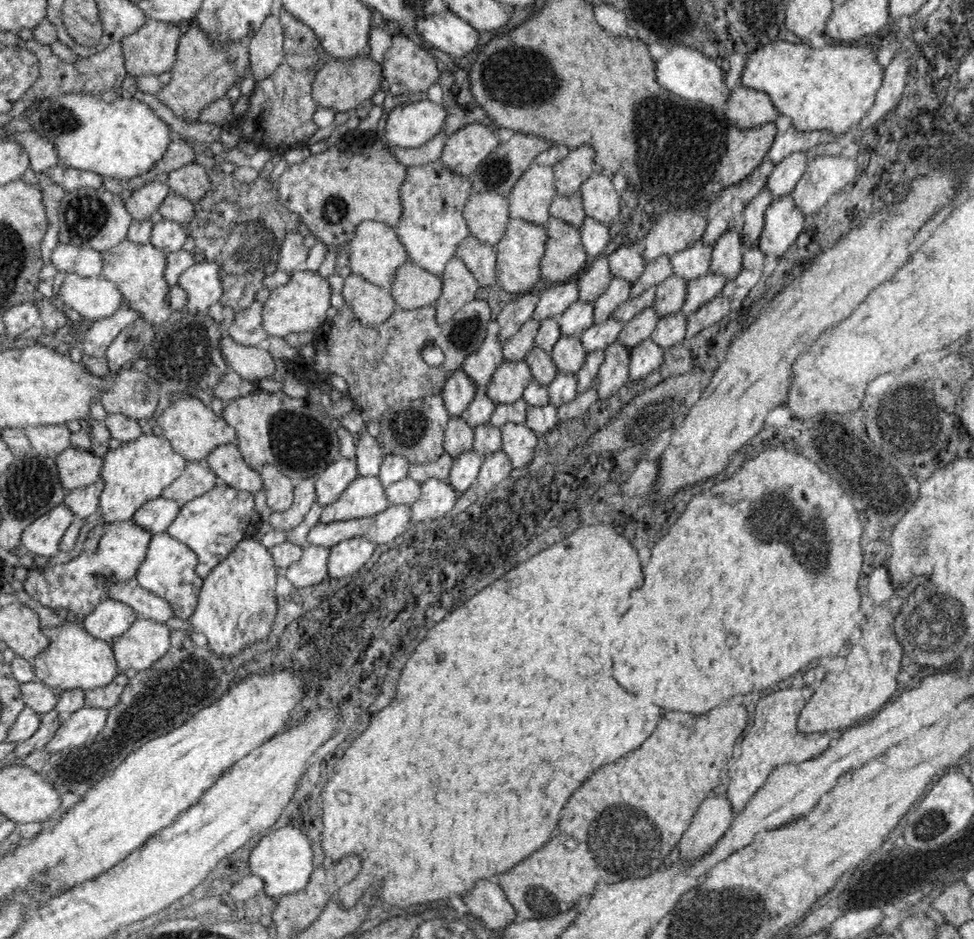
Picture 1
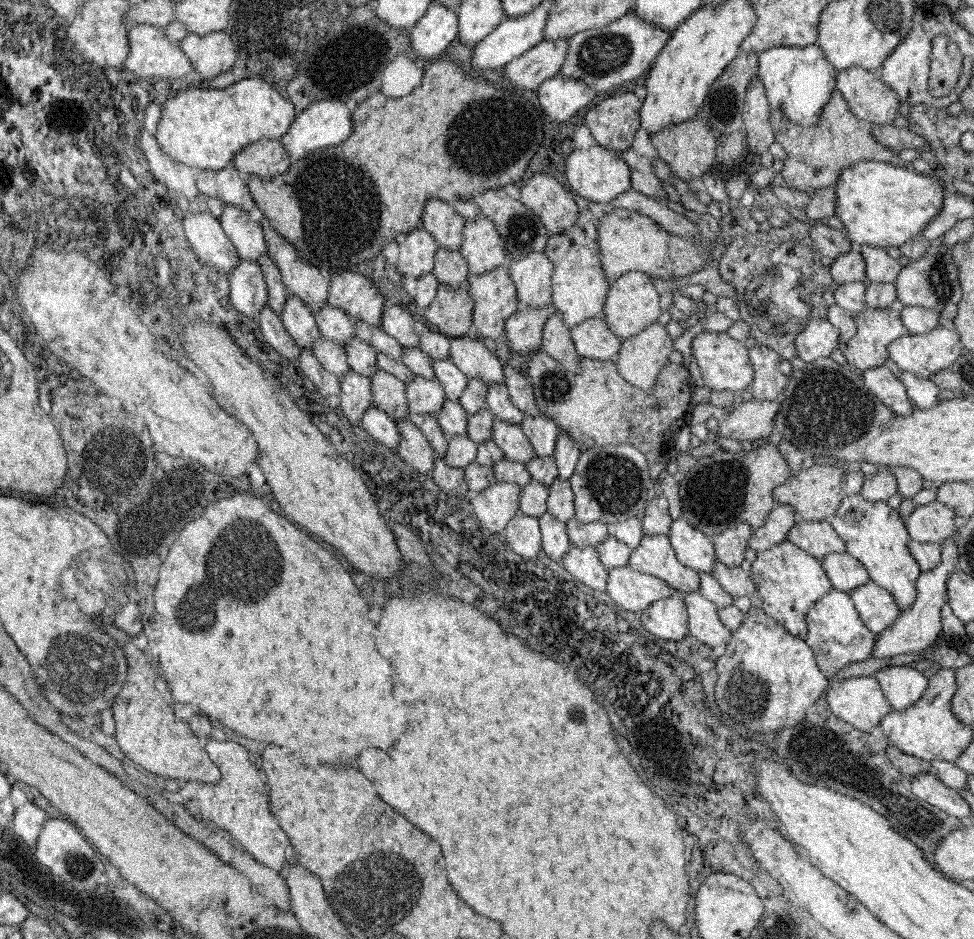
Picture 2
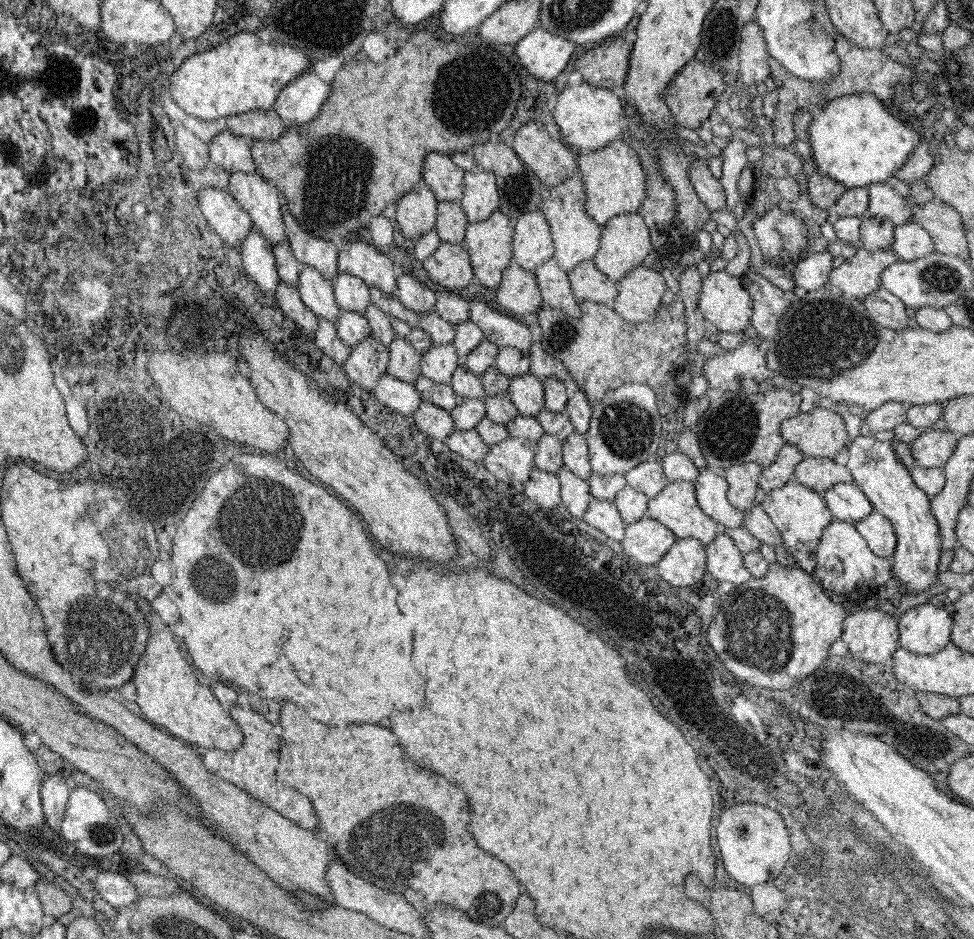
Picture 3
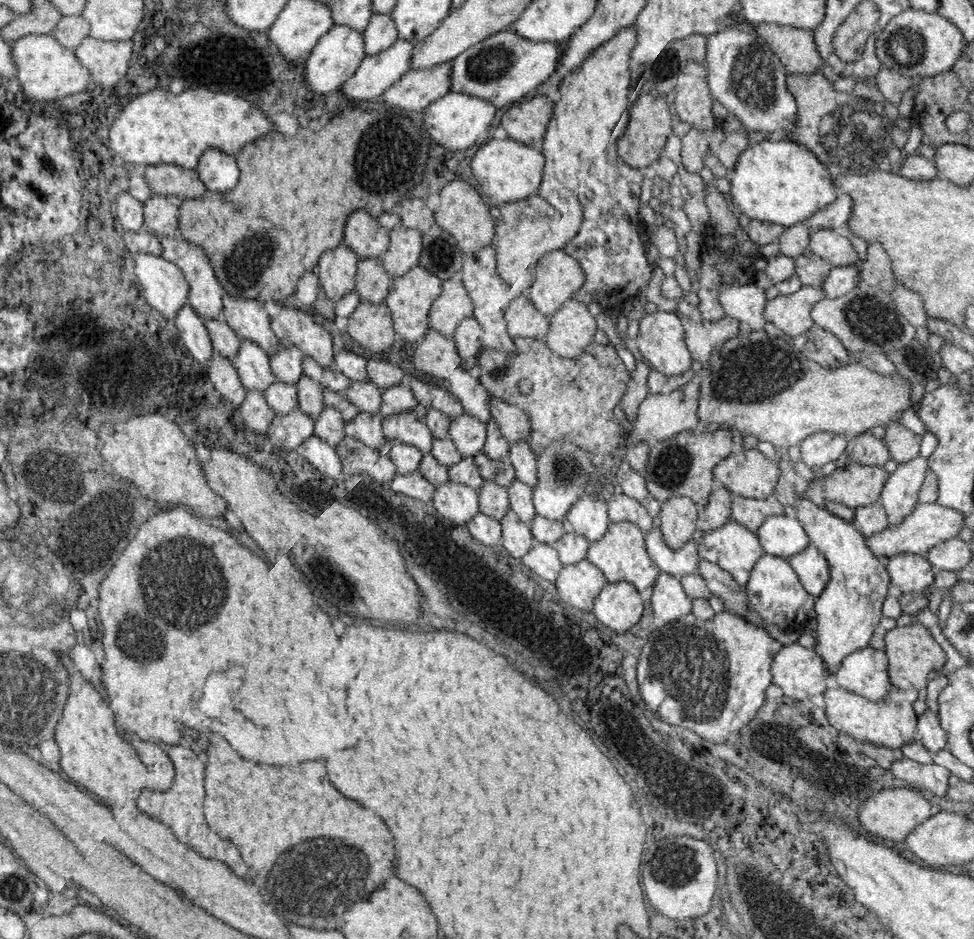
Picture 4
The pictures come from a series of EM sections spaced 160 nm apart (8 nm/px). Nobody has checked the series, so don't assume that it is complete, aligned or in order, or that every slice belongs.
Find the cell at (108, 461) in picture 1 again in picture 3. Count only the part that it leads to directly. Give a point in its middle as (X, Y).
(877, 472)

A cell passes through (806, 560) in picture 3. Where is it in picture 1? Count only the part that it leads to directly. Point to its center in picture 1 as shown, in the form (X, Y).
(210, 526)

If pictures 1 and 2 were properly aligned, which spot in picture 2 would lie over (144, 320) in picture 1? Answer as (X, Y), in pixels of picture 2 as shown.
(874, 375)

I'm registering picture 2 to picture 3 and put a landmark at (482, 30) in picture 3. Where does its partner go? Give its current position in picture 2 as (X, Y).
(487, 87)

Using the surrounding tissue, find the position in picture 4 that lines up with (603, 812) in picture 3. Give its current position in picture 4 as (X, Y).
(532, 843)

